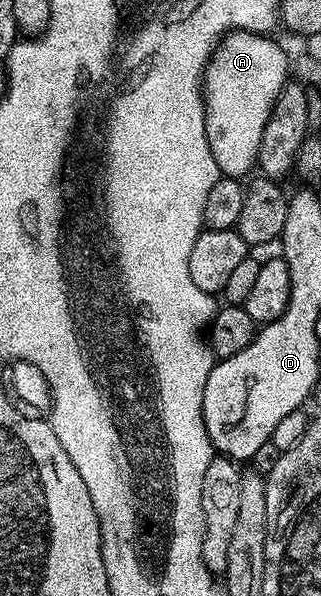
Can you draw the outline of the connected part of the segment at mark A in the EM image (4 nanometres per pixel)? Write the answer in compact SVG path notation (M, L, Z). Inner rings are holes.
M232 31L222 36L214 54L210 56L205 71L202 72L202 102L206 104L206 130L208 149L216 161L219 172L225 178L241 180L251 170L255 170L260 149L260 136L264 134L264 125L272 113L274 103L280 97L288 82L286 74L290 63L282 52L282 47L269 34L252 31Z

